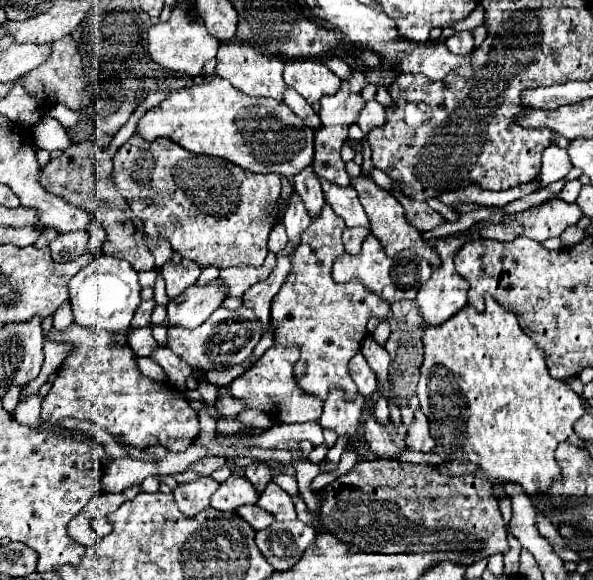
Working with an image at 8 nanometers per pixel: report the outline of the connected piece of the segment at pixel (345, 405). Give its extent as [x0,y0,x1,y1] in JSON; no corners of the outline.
[318,392,364,446]

